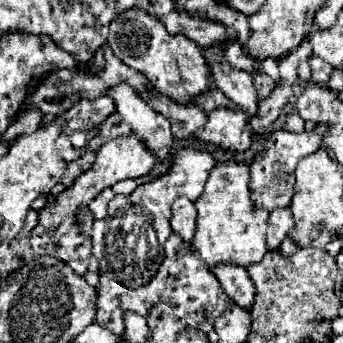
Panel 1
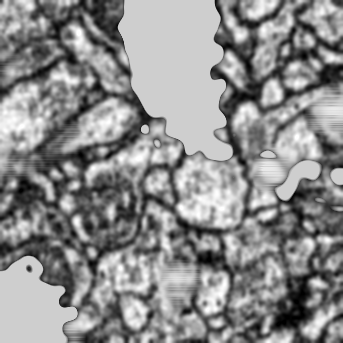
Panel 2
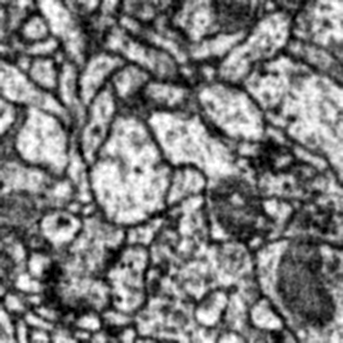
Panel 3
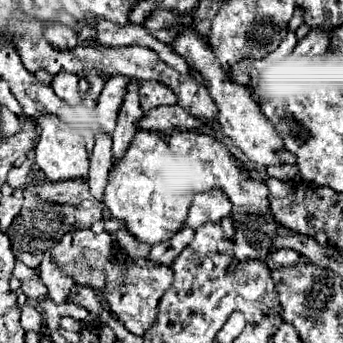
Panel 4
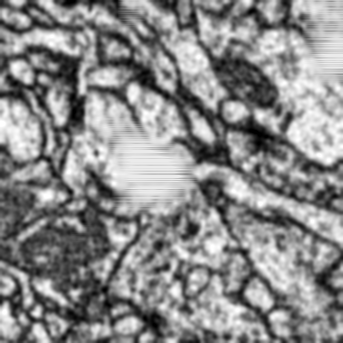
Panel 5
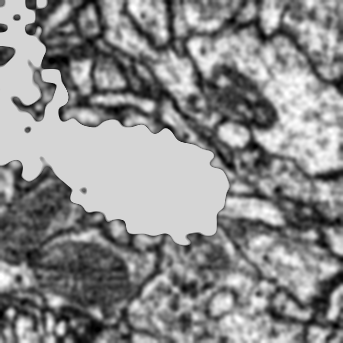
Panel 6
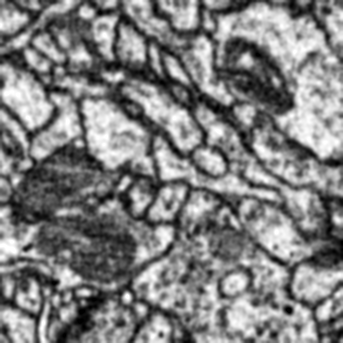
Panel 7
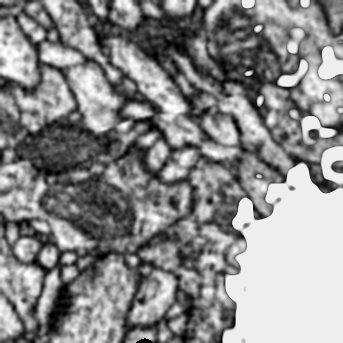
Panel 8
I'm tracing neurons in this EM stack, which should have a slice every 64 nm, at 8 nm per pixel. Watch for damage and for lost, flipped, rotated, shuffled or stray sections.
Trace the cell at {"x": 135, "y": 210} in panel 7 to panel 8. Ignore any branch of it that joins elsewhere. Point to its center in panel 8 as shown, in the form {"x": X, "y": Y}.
{"x": 159, "y": 153}

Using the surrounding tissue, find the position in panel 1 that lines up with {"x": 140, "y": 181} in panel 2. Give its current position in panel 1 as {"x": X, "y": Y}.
{"x": 161, "y": 211}

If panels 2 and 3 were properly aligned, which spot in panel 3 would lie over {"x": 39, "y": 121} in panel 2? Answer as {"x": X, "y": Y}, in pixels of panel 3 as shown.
{"x": 303, "y": 121}

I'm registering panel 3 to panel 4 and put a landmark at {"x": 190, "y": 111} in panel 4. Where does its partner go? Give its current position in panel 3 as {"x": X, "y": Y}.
{"x": 165, "y": 85}

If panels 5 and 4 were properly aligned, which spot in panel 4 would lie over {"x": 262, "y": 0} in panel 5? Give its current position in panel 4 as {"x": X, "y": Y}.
{"x": 306, "y": 43}

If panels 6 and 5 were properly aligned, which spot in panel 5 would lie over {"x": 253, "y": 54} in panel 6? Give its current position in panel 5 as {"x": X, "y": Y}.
{"x": 260, "y": 30}

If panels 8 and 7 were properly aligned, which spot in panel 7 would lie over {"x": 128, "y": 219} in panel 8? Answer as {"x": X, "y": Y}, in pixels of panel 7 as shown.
{"x": 125, "y": 252}

